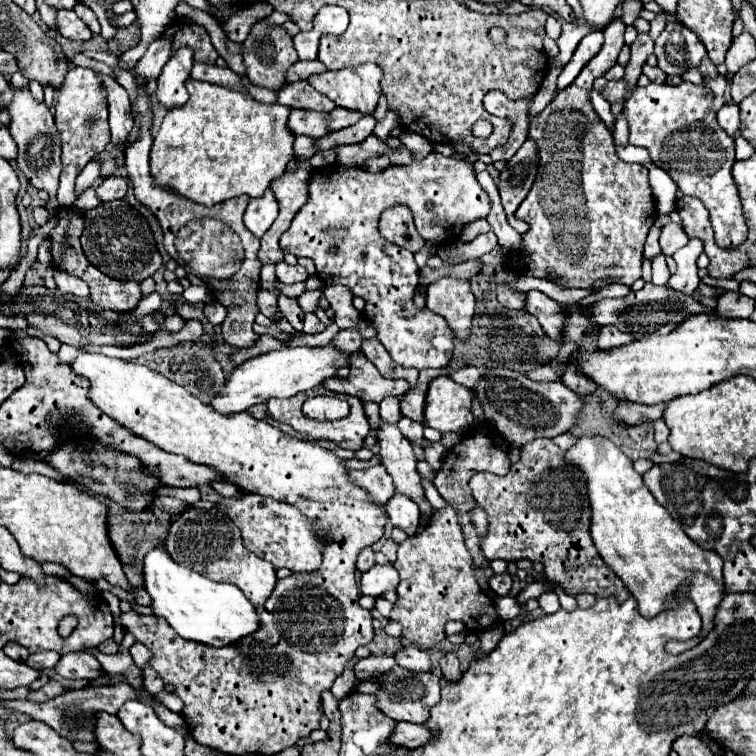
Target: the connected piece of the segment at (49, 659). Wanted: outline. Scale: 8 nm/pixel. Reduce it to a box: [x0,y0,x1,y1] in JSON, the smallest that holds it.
[25,651,59,669]

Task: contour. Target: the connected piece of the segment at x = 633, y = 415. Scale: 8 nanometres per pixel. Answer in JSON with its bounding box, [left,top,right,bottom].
[615,403,665,425]

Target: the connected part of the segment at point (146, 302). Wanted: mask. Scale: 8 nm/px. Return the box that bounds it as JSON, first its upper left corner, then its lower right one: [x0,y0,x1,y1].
[131,291,163,319]

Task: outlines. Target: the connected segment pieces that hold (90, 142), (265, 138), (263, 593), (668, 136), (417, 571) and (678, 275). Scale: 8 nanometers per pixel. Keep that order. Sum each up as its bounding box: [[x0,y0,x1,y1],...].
[[55,67,111,207],[151,79,295,207],[167,507,277,605],[623,83,747,247],[391,503,499,649],[667,237,703,295]]

